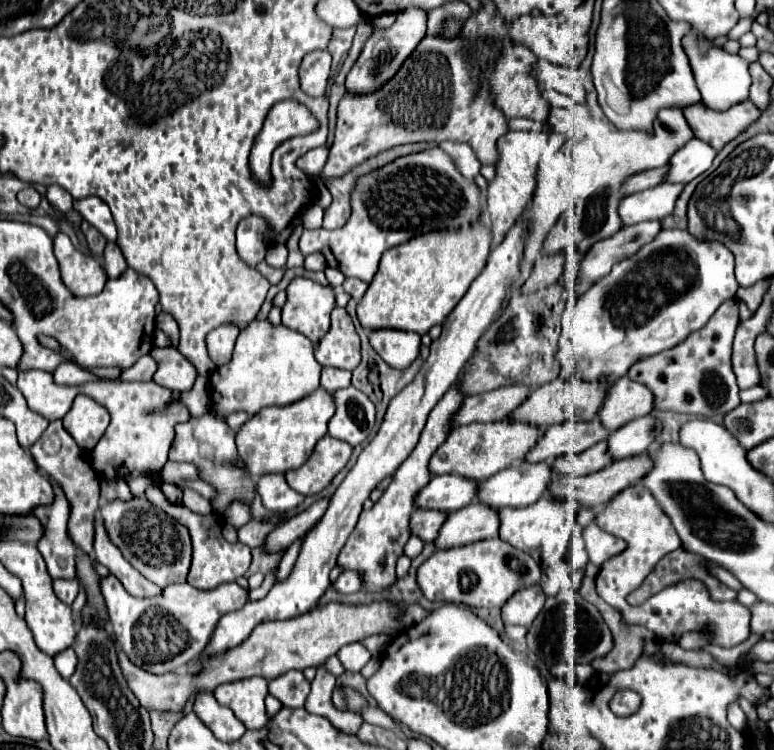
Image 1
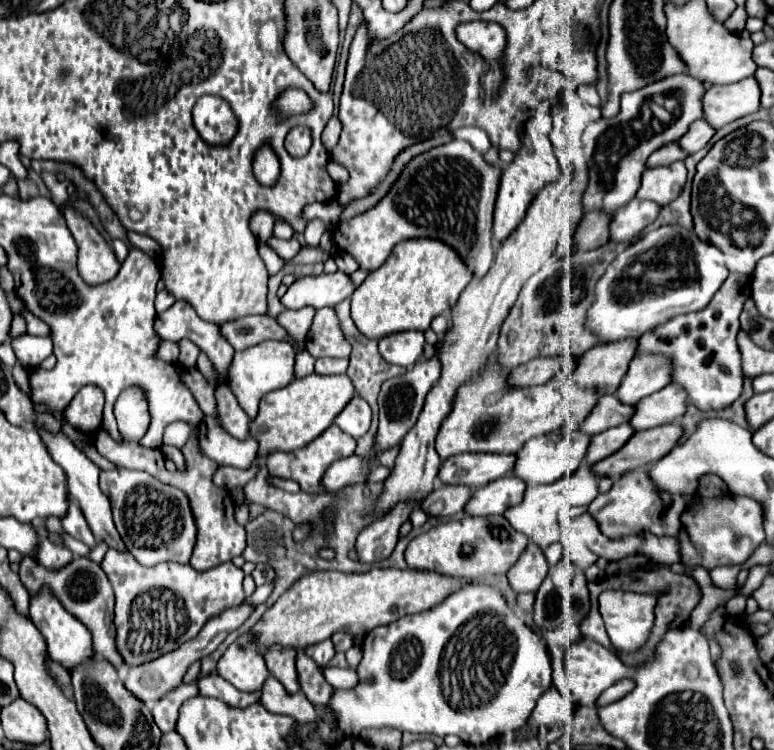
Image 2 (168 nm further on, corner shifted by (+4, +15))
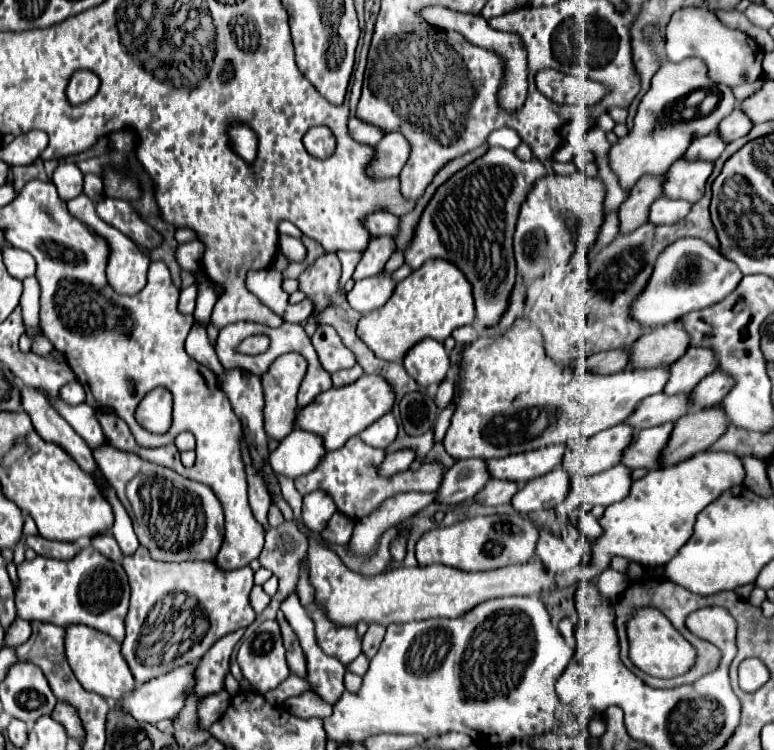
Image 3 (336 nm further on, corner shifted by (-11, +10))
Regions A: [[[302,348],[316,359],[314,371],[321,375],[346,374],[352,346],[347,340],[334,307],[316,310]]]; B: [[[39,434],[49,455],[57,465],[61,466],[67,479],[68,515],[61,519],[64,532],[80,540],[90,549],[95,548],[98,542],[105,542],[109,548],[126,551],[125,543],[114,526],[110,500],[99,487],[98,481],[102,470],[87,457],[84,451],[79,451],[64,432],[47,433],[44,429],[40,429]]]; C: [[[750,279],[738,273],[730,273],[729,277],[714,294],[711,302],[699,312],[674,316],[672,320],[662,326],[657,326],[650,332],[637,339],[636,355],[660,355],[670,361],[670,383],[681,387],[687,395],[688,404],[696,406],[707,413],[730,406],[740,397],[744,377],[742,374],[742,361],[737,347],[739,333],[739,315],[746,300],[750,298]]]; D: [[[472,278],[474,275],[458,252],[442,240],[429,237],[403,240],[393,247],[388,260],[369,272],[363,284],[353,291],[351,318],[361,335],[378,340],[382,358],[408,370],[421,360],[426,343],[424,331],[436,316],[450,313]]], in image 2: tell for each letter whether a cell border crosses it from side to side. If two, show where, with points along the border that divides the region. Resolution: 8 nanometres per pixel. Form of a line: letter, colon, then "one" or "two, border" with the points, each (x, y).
A: two, border (316, 359), (324, 356), (346, 357), (348, 359)
B: two, border (69, 500), (73, 500), (78, 505), (96, 543)
C: one
D: two, border (423, 332), (420, 330), (401, 330), (377, 339)

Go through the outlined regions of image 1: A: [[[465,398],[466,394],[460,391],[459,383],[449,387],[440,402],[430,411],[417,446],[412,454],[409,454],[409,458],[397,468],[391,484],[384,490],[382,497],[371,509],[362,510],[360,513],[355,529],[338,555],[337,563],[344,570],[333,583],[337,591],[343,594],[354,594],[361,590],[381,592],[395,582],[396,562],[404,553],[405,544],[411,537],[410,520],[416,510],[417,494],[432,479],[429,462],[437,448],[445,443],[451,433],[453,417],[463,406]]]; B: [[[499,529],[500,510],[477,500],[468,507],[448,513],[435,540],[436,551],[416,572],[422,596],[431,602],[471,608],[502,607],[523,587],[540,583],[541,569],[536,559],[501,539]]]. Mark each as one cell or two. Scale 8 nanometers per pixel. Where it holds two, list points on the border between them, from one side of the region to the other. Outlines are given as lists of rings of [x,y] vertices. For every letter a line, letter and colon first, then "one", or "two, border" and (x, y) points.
A: two, border (344, 570), (349, 568), (358, 570), (363, 577), (364, 589)
B: two, border (498, 536), (474, 540), (464, 545), (436, 549)

